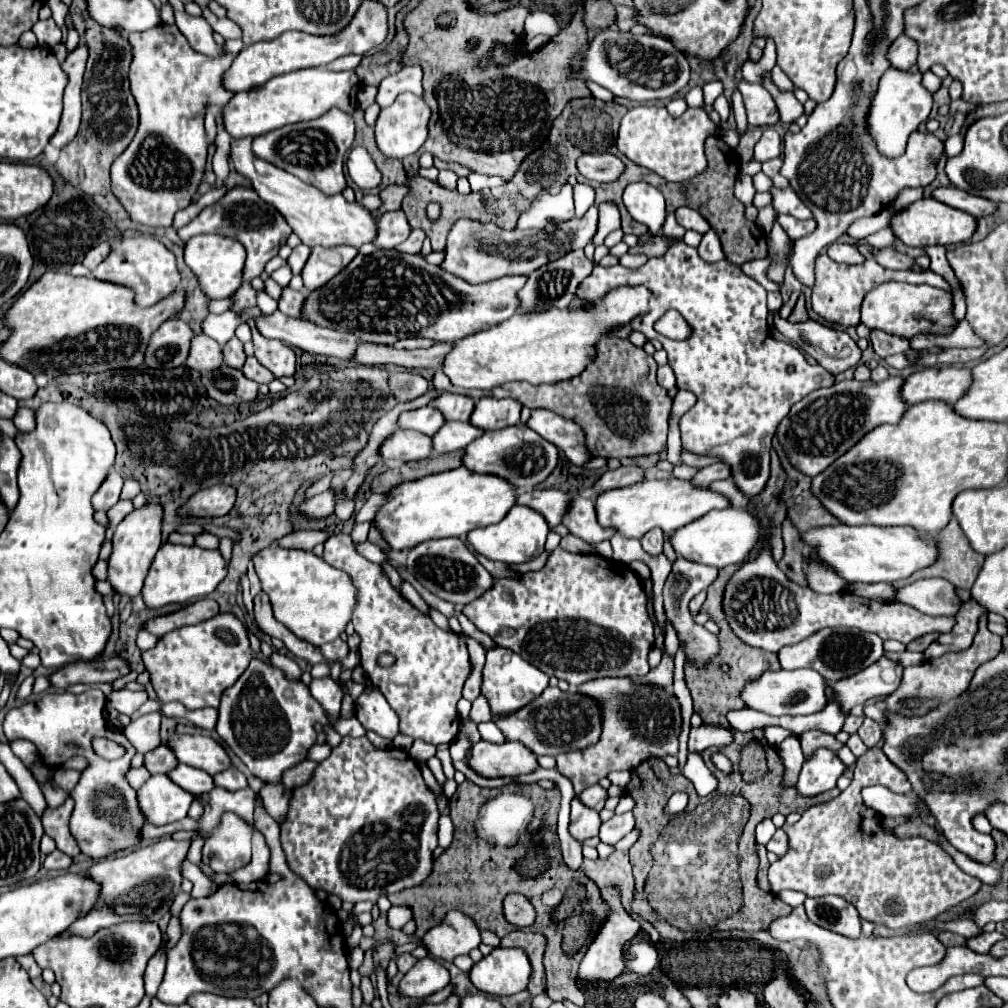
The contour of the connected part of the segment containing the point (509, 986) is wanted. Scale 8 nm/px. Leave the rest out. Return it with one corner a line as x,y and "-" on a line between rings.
494,948
488,956
476,962
468,976
470,982
488,994
516,994
526,988
532,966
520,948

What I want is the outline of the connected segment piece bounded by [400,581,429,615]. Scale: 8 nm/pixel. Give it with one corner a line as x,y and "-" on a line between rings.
403,582
400,589
403,590
401,591
401,594
407,598
414,607
416,607
423,614
429,615
428,604
409,582

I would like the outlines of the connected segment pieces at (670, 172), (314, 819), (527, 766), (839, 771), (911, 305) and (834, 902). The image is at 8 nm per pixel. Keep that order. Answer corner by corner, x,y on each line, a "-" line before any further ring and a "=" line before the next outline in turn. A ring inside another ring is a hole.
638,106
632,108
618,130
618,150
668,182
684,182
702,174
708,166
704,154
704,140
718,132
718,126
702,108
688,108
684,116
672,118
664,106
=
366,736
342,738
342,744
336,746
324,762
320,762
310,784
294,790
292,810
288,812
288,820
280,826
280,840
290,868
312,888
326,890
328,894
336,894
344,902
352,904
362,900
376,902
380,894
386,896
418,886
430,876
434,864
432,852
438,846
438,816
436,798
424,784
416,762
406,750
374,748
-
378,822
394,832
394,836
386,838
390,846
384,846
384,838
374,832
374,824
-
402,832
408,832
408,848
404,846
=
480,740
472,746
472,756
468,758
468,764
486,778
530,774
538,768
536,754
532,754
522,742
492,744
=
818,748
812,758
802,764
798,778
800,794
822,794
836,786
836,780
846,772
846,764
828,748
=
884,282
872,290
862,302
862,324
870,328
880,328
884,332
910,338
918,332
948,334
956,320
952,318
952,296
946,290
926,286
926,284
900,284
=
820,896
806,900
806,914
818,926
832,932
844,934
848,938
860,936
860,916
850,902
842,896

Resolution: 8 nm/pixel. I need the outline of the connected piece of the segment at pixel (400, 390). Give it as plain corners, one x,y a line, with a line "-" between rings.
408,370
392,372
390,390
392,390
392,396
398,398
398,402
408,402
428,390
428,380
422,378
420,374
408,372

